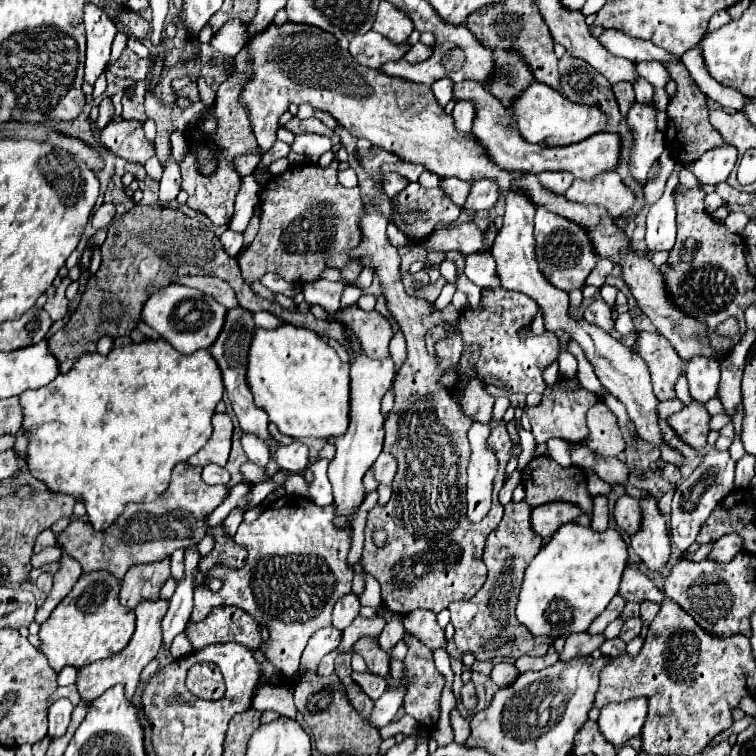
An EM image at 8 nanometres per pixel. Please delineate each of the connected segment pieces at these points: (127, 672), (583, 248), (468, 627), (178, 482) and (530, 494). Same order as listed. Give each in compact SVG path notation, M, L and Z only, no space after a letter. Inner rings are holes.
M157 599L157 601L143 601L139 603L139 607L135 609L135 617L137 617L137 627L135 627L135 633L129 641L129 645L119 653L119 655L113 655L109 659L101 659L97 663L91 663L89 667L83 667L81 671L77 671L77 691L81 695L81 701L85 701L87 705L91 705L99 695L103 695L109 687L113 685L123 685L125 687L125 697L131 699L135 689L137 689L137 683L139 683L139 675L141 671L145 669L145 665L157 657L159 653L159 647L161 647L161 619L165 617L165 611L167 611L169 603L163 601L163 599Z
M537 207L535 213L535 241L537 241L537 263L543 275L563 291L581 289L585 285L585 277L591 273L599 257L593 253L593 245L589 235L575 223L565 217L559 217L545 207Z
M511 501L505 505L505 515L503 515L501 523L487 537L487 543L483 549L481 559L489 569L489 577L487 577L485 585L477 591L477 595L473 599L457 601L457 603L449 605L451 623L455 627L455 637L453 637L455 645L461 653L471 651L475 655L476 661L492 661L496 657L519 659L521 655L541 657L547 653L547 647L551 643L549 637L533 637L515 619L515 603L517 603L523 571L543 545L543 539L537 533L533 533L529 517L531 517L531 507L525 501L521 501L521 503ZM499 637L511 637L511 639L507 643L503 643L501 647L485 649L485 643L489 639L499 639Z
M179 463L173 469L167 491L153 503L127 505L121 519L117 519L113 529L109 529L107 533L95 531L87 521L75 519L57 537L57 543L65 549L67 555L81 563L83 573L109 571L119 581L123 581L129 567L161 561L165 557L171 557L175 549L187 549L193 543L199 543L207 535L205 515L209 515L209 511L215 511L225 501L227 493L227 487L205 485L201 479L201 467Z
M549 456L535 457L525 467L525 471L521 475L521 483L525 487L525 501L531 507L537 507L537 505L543 505L543 503L551 503L551 501L567 501L567 503L577 505L589 517L593 513L593 499L591 499L591 495L587 491L587 477L577 467L563 469Z

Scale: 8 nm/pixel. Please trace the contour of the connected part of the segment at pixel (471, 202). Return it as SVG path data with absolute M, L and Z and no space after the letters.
M479 179L471 185L471 193L463 205L463 209L467 211L483 211L483 209L491 209L499 197L499 189L497 183L489 181L489 179Z

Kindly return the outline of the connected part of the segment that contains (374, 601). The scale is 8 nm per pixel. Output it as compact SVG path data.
M357 565L355 571L361 573L363 579L365 579L365 583L367 583L367 585L365 585L365 591L363 591L363 595L361 595L361 603L363 603L363 605L369 605L369 607L377 613L379 607L381 607L381 597L379 597L379 591L381 591L381 589L379 589L379 583L373 581L371 575L365 575L365 573L363 573L363 567Z

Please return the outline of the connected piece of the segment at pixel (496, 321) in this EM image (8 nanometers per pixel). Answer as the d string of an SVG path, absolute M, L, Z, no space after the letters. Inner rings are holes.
M503 287L483 289L479 307L469 307L461 311L455 327L463 337L463 347L471 343L479 343L481 347L481 355L473 363L475 379L483 381L485 385L495 385L511 393L531 393L531 391L543 393L545 391L545 381L541 375L545 367L557 359L559 339L552 332L535 335L531 330L524 339L519 337L519 330L524 326L530 326L537 311L538 305L531 297L517 291L507 291ZM471 313L475 313L481 319L481 323Z

